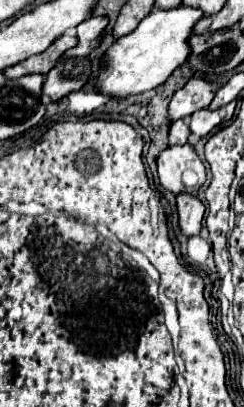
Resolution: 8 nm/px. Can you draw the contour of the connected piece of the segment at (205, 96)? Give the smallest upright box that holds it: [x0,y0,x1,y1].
[169,78,215,120]

